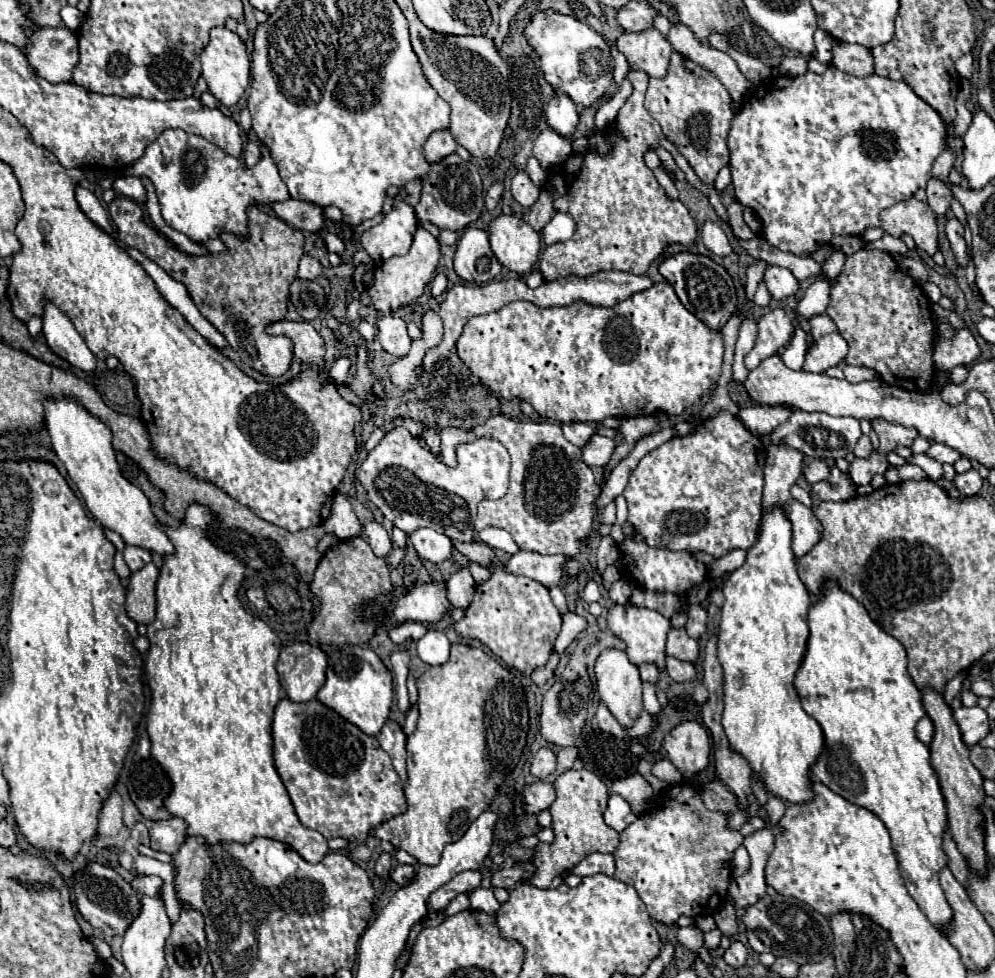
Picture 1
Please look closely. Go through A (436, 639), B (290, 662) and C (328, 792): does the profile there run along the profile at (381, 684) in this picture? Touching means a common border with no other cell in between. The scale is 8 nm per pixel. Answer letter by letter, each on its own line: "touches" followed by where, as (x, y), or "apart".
A: apart
B: touches (325, 677)
C: touches (344, 718)

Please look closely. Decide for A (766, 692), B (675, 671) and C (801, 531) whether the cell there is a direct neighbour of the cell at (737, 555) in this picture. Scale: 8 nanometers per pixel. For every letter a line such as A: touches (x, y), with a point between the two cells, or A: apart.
A: touches (738, 567)
B: apart
C: apart

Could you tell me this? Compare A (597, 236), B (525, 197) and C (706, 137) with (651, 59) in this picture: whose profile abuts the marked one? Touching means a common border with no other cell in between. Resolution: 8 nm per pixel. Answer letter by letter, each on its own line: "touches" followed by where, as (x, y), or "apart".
A: touches (641, 70)
B: apart
C: touches (666, 70)

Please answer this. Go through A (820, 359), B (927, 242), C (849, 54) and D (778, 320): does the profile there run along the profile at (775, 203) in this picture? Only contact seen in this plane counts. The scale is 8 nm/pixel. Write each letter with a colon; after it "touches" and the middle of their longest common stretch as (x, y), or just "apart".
A: apart
B: touches (891, 208)
C: touches (850, 73)
D: apart

